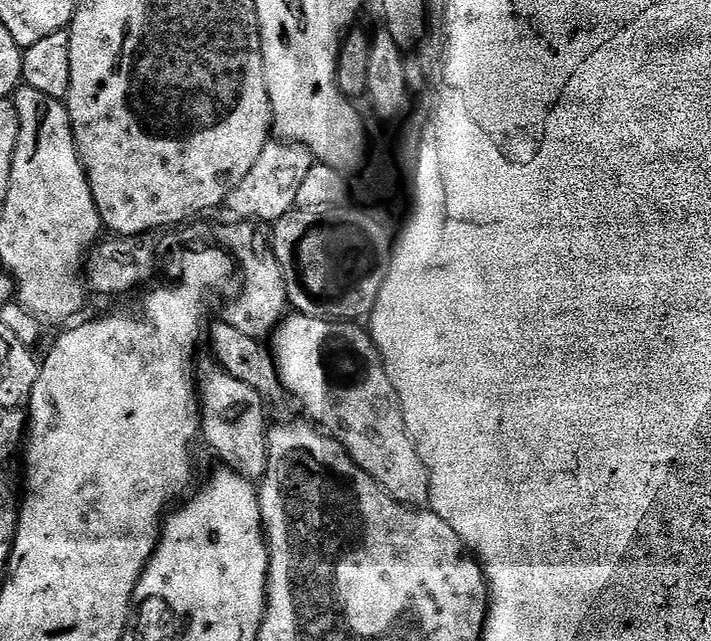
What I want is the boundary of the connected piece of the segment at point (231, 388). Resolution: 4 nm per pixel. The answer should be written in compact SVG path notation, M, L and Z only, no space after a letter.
M215 370L198 384L202 417L202 440L216 451L223 467L253 482L259 481L268 465L268 441L264 424L265 399L246 382L238 382L229 372Z

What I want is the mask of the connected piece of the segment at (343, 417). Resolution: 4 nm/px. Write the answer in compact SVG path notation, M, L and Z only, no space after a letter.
M299 314L285 315L270 336L270 352L276 363L276 373L280 376L283 391L296 396L297 402L308 412L307 419L337 440L348 451L350 459L366 470L366 474L370 474L370 478L374 478L374 482L378 482L378 486L382 486L390 498L410 508L420 508L428 504L428 471L406 430L400 401L396 399L396 392L380 361L376 344L371 335L360 327L356 322L319 320Z

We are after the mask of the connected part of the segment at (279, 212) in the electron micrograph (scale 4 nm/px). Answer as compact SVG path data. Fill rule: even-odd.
M269 142L262 154L258 154L258 162L254 162L250 174L246 174L246 178L242 178L239 186L229 194L226 208L240 222L259 222L264 216L273 216L276 221L282 219L296 208L298 189L302 187L306 174L310 174L313 163L312 153L302 144Z

